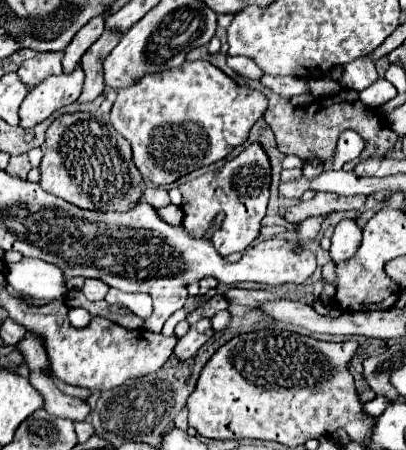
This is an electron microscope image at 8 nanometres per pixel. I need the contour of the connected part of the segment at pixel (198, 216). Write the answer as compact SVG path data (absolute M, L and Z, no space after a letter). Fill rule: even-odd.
M252 143L246 151L242 151L236 159L226 161L224 169L208 171L192 181L186 181L180 185L182 193L182 229L196 239L210 239L216 251L222 257L228 257L230 253L244 251L260 233L260 221L266 213L268 205L268 187L270 187L270 163L268 155L258 143ZM218 213L224 213L222 225L214 231L214 217Z

